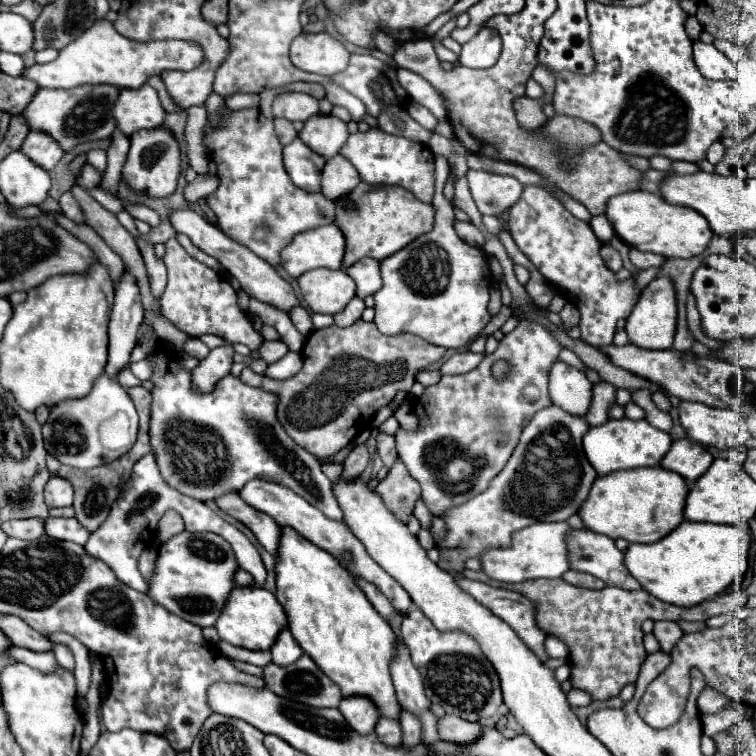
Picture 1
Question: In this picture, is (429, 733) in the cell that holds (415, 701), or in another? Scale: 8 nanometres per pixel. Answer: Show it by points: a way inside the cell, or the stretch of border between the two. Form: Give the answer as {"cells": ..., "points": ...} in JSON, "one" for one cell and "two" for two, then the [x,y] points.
{"cells":"one","points":[[425,716]]}

